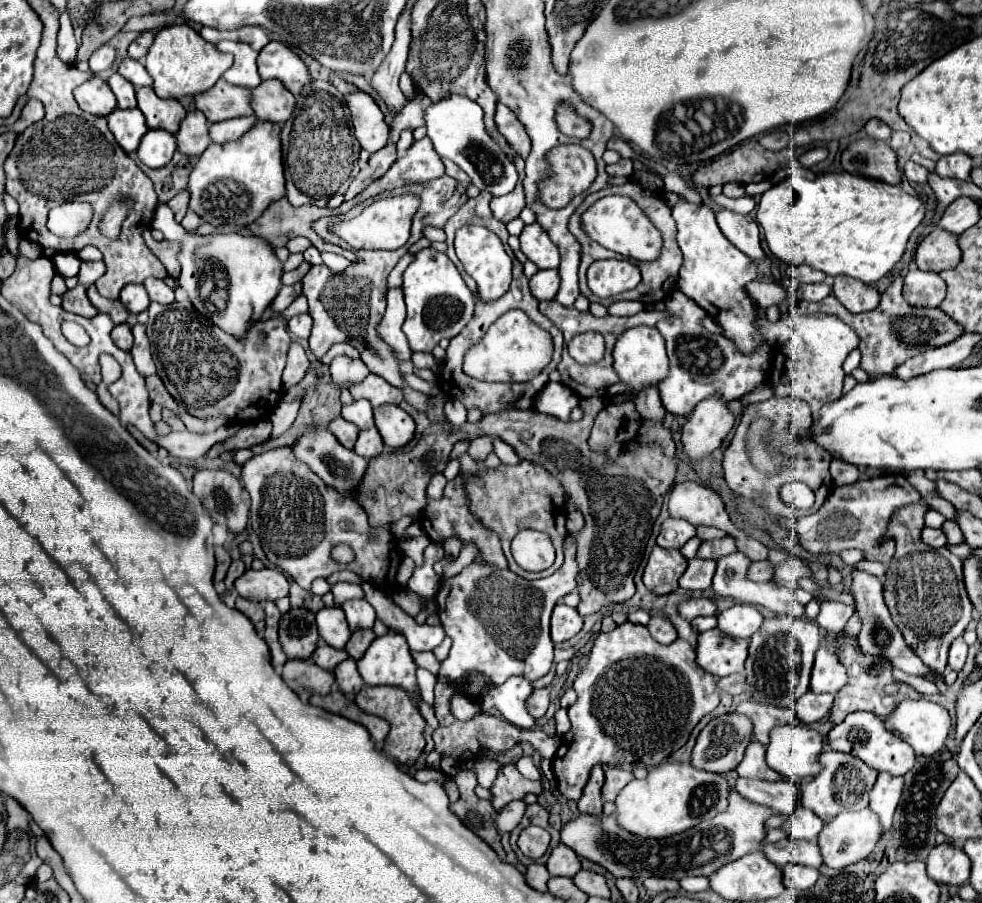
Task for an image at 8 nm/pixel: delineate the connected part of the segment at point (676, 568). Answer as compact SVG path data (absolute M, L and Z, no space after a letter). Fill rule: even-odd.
M656 545L644 569L644 585L656 595L672 593L678 587L678 579L686 571L686 565L688 561L678 549L662 549Z

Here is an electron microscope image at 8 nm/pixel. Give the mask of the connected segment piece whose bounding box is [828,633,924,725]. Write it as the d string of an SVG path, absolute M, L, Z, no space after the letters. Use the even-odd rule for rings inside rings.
M844 633L836 635L834 643L828 641L828 647L834 649L834 653L838 655L840 663L846 667L846 673L848 673L848 683L836 695L834 705L828 713L828 721L832 725L838 725L848 713L854 713L854 711L872 711L878 717L886 719L888 715L894 713L898 703L902 703L904 699L922 699L924 697L922 693L914 691L908 683L900 683L894 679L892 663L888 659L884 659L880 655L866 655L860 649L854 649L854 639L848 639Z

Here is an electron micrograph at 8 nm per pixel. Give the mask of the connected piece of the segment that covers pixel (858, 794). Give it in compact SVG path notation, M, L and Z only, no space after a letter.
M824 751L820 755L820 765L822 771L816 777L806 777L800 783L802 805L812 809L824 823L828 823L840 811L868 807L868 795L878 777L876 769L868 767L864 761L860 761L850 753L838 753L838 751Z

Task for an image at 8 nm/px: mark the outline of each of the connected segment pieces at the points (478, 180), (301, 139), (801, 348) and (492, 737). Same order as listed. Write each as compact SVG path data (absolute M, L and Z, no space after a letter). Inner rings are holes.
M462 95L444 97L424 109L428 137L432 139L434 149L440 153L440 157L454 161L462 171L466 171L466 175L478 189L488 191L492 195L506 195L514 189L518 173L514 169L514 163L486 133L482 117L484 111L480 109L480 105Z
M312 81L298 97L298 111L290 133L290 151L286 167L290 181L286 185L286 199L300 205L326 207L332 195L338 193L340 185L350 177L354 151L350 137L350 121L342 93L328 81Z
M814 313L814 315L790 315L794 335L784 345L784 353L788 355L788 361L792 361L792 371L786 371L780 381L772 381L776 395L794 395L802 397L810 403L812 415L818 415L820 407L826 401L832 401L834 397L840 397L842 393L842 381L846 373L842 371L842 363L848 357L852 349L858 347L858 337L850 329L850 325L844 325L836 315L826 313Z
M438 681L438 685L436 685L436 697L434 697L434 709L436 709L436 717L438 717L438 729L434 731L434 735L432 735L432 739L434 739L434 743L436 743L436 751L440 753L440 755L450 755L450 757L454 757L456 761L464 761L464 755L466 753L470 753L474 759L478 759L478 757L482 757L484 753L488 753L488 751L492 751L492 753L496 753L496 755L506 755L516 743L520 743L520 741L530 741L533 747L536 747L536 750L539 750L540 755L543 758L552 759L556 755L556 751L558 749L558 741L554 741L552 737L548 737L548 735L544 735L540 729L530 729L530 731L522 731L522 729L518 729L516 725L512 725L512 723L508 723L508 721L504 721L504 719L498 719L498 717L494 717L494 715L486 715L486 713L478 713L478 715L474 715L474 719L468 719L468 721L458 721L454 715L452 715L452 711L450 711L450 699L452 699L452 689L450 689L450 685L446 685L446 683L440 683ZM476 729L484 729L482 733L476 733Z

